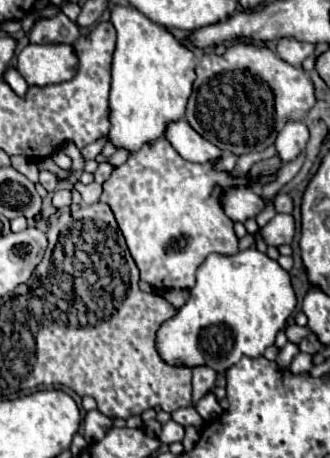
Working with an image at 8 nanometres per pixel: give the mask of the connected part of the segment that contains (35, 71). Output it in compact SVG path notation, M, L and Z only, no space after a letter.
M28 44L18 54L18 72L30 86L48 86L70 80L78 70L72 44Z

